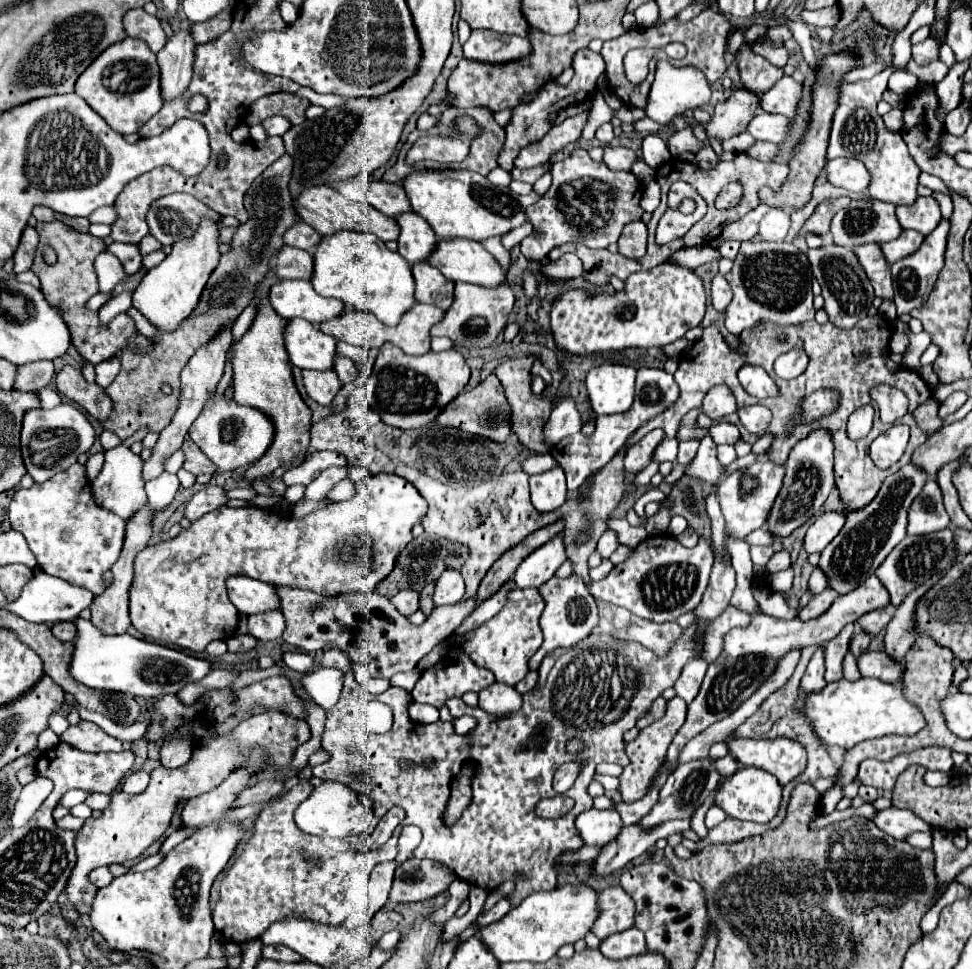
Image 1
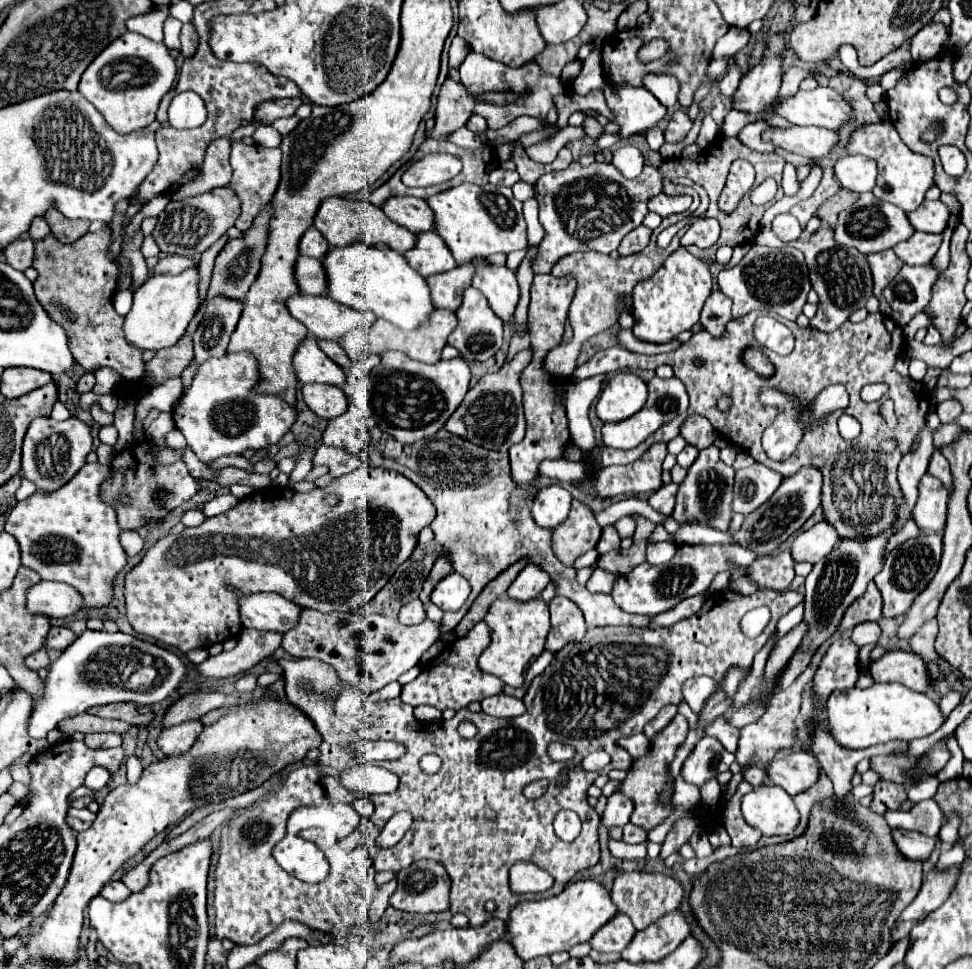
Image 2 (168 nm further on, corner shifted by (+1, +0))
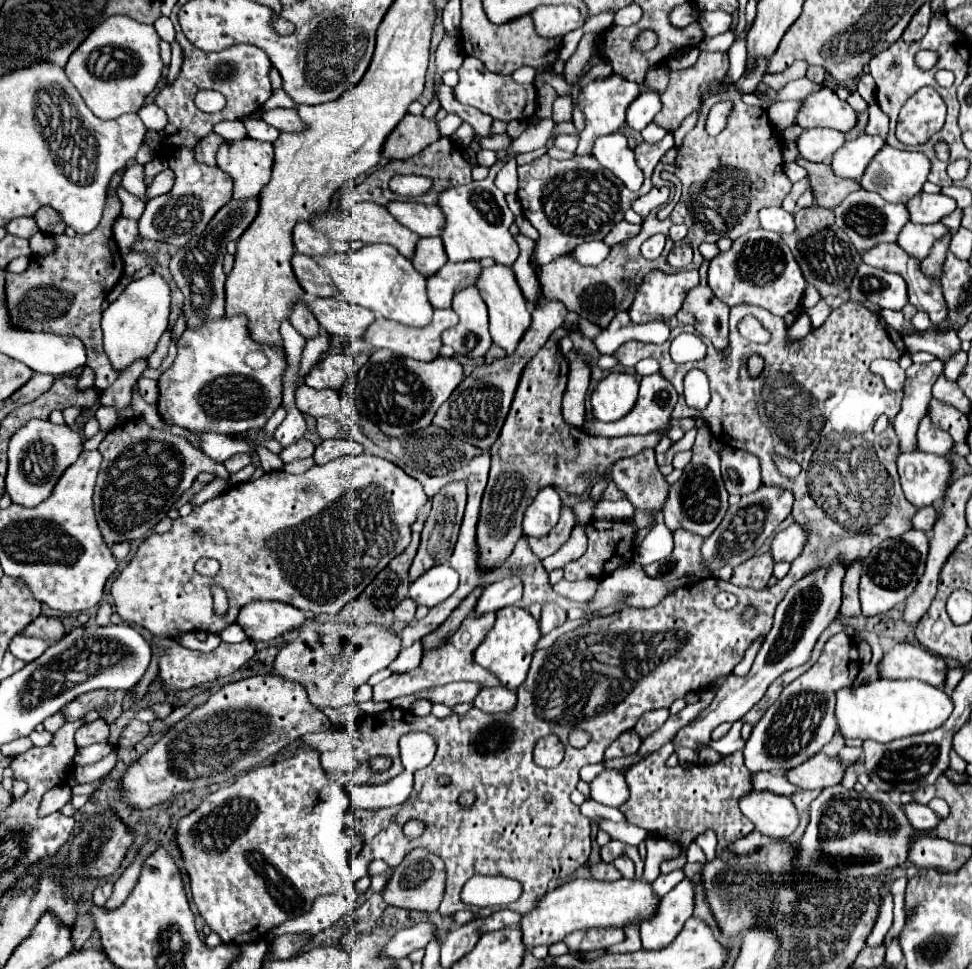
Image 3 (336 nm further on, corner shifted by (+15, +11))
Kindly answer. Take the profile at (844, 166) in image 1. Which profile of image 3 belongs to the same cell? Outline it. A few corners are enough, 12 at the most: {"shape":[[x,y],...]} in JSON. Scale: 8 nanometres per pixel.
{"shape":[[862,135],[844,143],[830,159],[840,177],[860,181],[866,165],[884,145]]}

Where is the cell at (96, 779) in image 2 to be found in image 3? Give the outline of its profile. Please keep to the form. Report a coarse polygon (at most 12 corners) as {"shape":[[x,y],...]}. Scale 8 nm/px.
{"shape":[[110,741],[78,749],[74,763],[92,765],[112,751]]}

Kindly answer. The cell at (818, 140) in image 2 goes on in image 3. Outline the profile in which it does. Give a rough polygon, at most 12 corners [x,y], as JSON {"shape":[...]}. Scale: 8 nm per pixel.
{"shape":[[804,129],[796,141],[802,157],[826,163],[844,133]]}

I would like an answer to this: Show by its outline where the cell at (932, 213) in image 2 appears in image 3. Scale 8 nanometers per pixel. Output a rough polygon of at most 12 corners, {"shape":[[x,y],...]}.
{"shape":[[918,193],[908,201],[912,223],[938,223],[956,209],[946,195]]}

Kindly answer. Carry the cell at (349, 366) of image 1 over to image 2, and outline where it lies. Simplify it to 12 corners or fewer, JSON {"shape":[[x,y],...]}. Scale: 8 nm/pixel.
{"shape":[[318,340],[318,346],[338,366],[348,368],[346,352],[340,344]]}

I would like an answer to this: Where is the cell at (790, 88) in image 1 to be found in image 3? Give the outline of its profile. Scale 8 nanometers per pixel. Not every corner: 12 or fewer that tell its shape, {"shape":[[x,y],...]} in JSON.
{"shape":[[834,89],[804,97],[796,115],[800,127],[850,131],[856,111]]}

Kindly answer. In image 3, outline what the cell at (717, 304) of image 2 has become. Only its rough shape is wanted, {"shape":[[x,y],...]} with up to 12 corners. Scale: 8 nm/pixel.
{"shape":[[708,285],[688,291],[678,321],[718,349],[728,345],[728,305]]}

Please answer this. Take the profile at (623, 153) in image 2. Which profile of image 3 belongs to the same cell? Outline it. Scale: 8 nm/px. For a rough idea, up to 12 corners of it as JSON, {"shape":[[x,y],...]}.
{"shape":[[622,133],[598,137],[592,155],[628,189],[644,177]]}

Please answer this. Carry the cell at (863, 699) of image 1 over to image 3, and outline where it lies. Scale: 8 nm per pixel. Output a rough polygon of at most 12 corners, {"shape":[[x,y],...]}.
{"shape":[[916,679],[836,691],[838,733],[888,743],[940,727],[948,693]]}

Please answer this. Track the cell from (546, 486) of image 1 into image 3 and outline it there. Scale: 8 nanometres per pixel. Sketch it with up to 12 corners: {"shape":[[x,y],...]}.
{"shape":[[554,487],[540,489],[524,511],[528,537],[548,535],[562,501]]}

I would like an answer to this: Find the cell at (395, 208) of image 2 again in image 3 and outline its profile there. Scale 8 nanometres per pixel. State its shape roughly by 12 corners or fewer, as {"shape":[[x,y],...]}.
{"shape":[[390,201],[386,209],[420,237],[440,235],[438,205]]}

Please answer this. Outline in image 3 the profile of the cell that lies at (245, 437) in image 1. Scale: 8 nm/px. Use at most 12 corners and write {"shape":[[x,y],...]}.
{"shape":[[246,317],[186,329],[158,413],[188,431],[262,429],[286,357]]}

